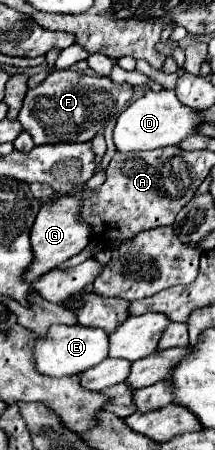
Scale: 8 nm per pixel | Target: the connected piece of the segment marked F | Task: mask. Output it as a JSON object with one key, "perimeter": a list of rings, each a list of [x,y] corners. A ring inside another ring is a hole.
{"perimeter":[[[51,71],[47,79],[37,85],[35,89],[29,89],[23,109],[19,111],[19,123],[25,131],[31,133],[31,127],[35,133],[31,133],[33,141],[37,145],[41,143],[81,143],[93,139],[99,131],[107,127],[111,119],[115,119],[123,107],[131,101],[133,87],[129,83],[117,85],[111,81],[111,77],[97,77],[97,75],[79,75],[75,71]],[[89,91],[99,91],[97,97],[91,97]]]}

